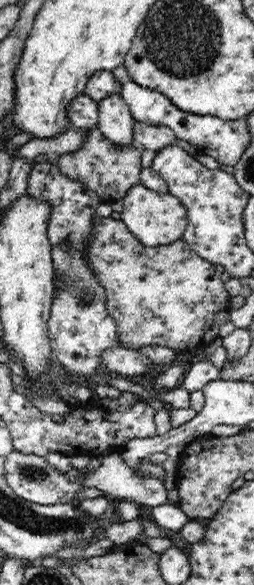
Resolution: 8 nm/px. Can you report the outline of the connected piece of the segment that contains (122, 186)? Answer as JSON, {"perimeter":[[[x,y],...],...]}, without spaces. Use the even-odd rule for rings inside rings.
{"perimeter":[[[99,128],[85,131],[85,142],[80,151],[64,154],[58,159],[58,166],[64,175],[83,183],[90,191],[94,192],[100,201],[112,203],[122,199],[132,185],[140,181],[142,169],[141,148],[130,146],[130,149],[119,149],[116,144],[100,132]]]}

